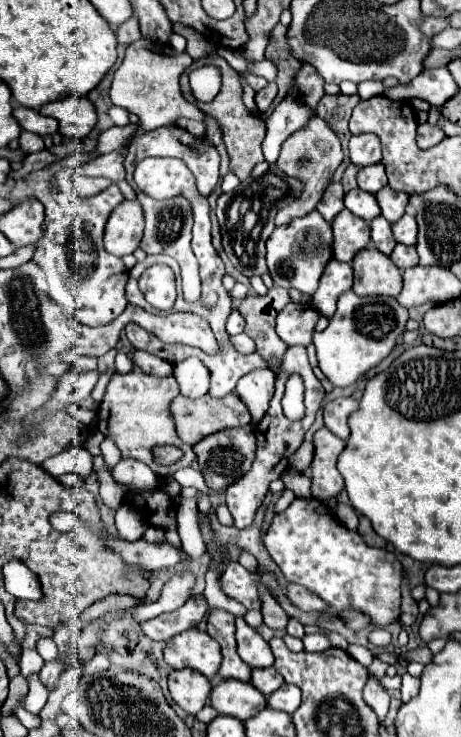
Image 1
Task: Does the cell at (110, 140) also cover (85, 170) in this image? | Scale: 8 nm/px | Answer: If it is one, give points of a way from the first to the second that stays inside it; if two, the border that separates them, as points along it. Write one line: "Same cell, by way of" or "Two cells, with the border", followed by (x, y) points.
Two cells, with the border (96, 156), (106, 155), (107, 153), (112, 153), (113, 151), (119, 150), (120, 148), (122, 148), (122, 146), (127, 146)

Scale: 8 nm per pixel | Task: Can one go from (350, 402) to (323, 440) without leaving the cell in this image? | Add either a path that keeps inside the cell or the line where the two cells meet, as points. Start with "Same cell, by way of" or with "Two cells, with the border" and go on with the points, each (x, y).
Two cells, with the border (324, 426), (333, 435), (336, 435), (337, 437), (344, 439), (346, 442)

